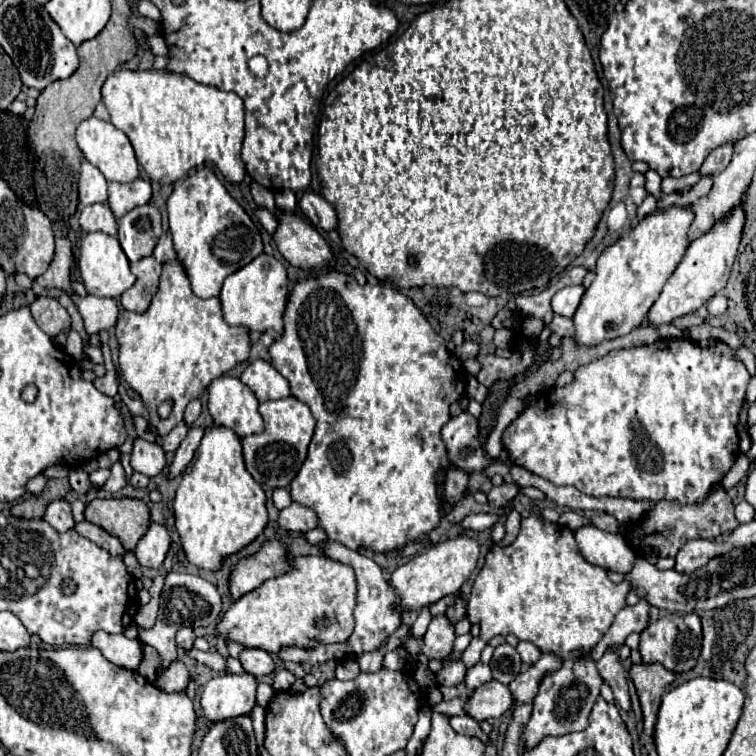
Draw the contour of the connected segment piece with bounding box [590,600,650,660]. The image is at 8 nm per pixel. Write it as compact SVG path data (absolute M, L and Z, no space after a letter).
M640 600L636 606L626 606L616 614L616 620L612 622L610 630L604 634L600 644L590 652L594 660L600 660L600 656L616 644L624 644L626 636L632 632L642 632L648 624L648 610L650 604L646 600Z

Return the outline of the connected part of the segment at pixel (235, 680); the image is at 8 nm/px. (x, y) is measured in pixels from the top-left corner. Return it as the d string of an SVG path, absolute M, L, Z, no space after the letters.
M220 674L212 678L200 698L204 716L210 722L220 722L250 714L256 706L256 684L252 674Z

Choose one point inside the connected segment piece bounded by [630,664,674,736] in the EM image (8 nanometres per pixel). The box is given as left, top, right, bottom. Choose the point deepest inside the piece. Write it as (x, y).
(651, 680)

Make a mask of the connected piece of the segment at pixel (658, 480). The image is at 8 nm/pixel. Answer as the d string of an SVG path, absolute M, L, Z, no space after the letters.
M686 338L658 340L650 346L638 346L638 348L630 348L630 350L614 350L586 366L580 366L574 372L574 376L576 378L572 384L566 384L562 388L550 388L548 392L538 394L532 400L532 404L506 428L504 438L502 438L504 448L508 450L510 460L514 464L524 466L532 474L542 476L556 486L576 486L580 492L584 492L588 496L614 496L614 498L630 498L630 500L654 500L654 502L678 500L682 504L694 504L694 502L704 502L708 498L710 488L724 478L724 474L732 468L734 460L740 454L736 424L738 424L740 410L744 406L744 392L746 392L750 374L748 374L746 366L734 358L734 352L726 344L718 344L714 348L702 348L694 340L686 340Z

